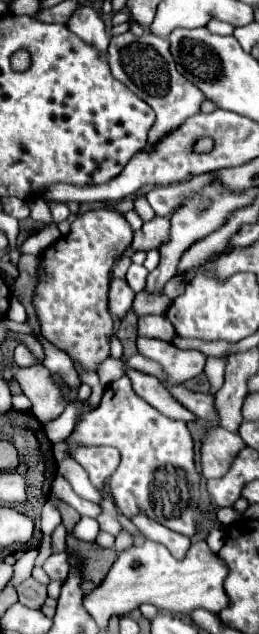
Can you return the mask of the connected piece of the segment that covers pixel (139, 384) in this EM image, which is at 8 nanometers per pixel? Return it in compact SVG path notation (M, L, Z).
M126 368L126 376L132 382L132 390L144 398L150 406L154 406L156 410L160 410L164 416L172 418L172 420L182 420L182 422L196 422L196 416L186 410L180 402L174 402L172 394L166 392L166 388L160 384L160 380L156 376Z

